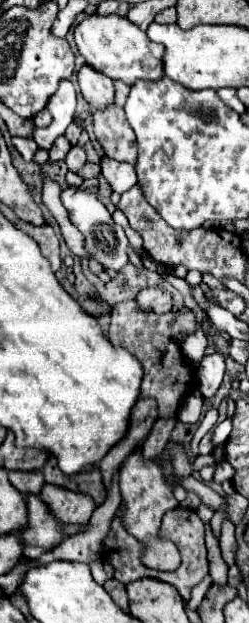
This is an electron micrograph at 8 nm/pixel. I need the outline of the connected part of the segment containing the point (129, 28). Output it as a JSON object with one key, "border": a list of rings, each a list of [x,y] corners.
{"border":[[[87,16],[75,26],[75,42],[87,64],[111,80],[121,80],[133,86],[137,80],[159,80],[163,78],[163,46],[147,38],[133,22],[121,16]]]}

